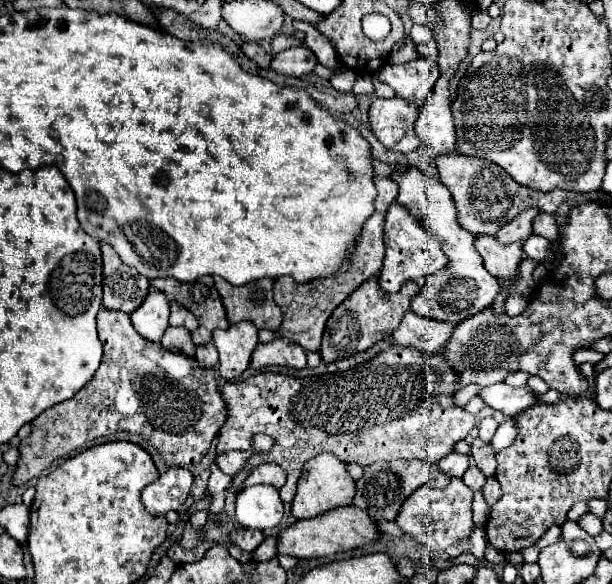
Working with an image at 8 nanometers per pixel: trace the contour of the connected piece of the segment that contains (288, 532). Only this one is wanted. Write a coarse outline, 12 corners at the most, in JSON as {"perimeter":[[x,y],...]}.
{"perimeter":[[356,506],[298,520],[278,554],[322,558],[380,536]]}

